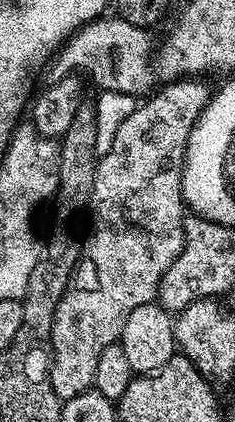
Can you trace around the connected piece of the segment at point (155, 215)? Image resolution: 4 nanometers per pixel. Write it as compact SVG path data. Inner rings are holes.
M198 76L180 78L176 82L165 83L151 93L124 120L116 131L111 148L99 157L96 184L92 184L92 196L88 203L89 209L94 209L94 215L91 218L89 215L82 255L54 317L50 379L60 399L80 396L80 392L93 387L100 354L108 348L108 344L121 339L124 324L135 308L157 299L164 274L172 268L176 256L180 256L184 248L184 220L188 207L182 193L182 171L186 164L186 145L196 120L212 97L211 87L202 82L205 81Z

